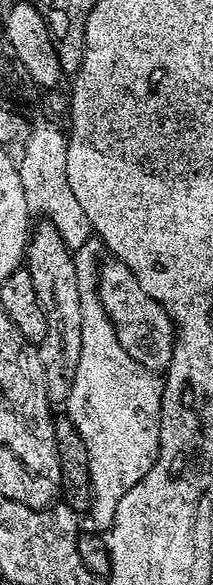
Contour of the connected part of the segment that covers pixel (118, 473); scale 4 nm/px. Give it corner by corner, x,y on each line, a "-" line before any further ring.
90,238
81,248
73,252
75,262
75,278
79,278
79,306
83,310
83,350
79,350
79,370
75,370
75,382
71,386
71,394
65,410
67,418
75,426
77,433
89,451
89,473
91,474
91,517
94,529
112,529
115,518
115,506
119,506
119,498
135,486
151,470
157,461
159,451
159,422
161,421
161,390
158,377
150,372
123,346
119,346
119,338
115,334
115,326
107,318
107,310
103,310
103,302
97,293
97,273
99,261
103,256
103,245
100,240

